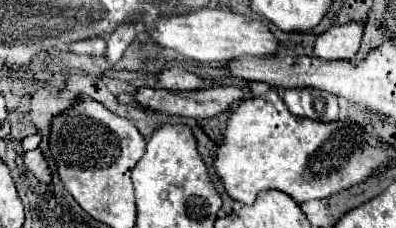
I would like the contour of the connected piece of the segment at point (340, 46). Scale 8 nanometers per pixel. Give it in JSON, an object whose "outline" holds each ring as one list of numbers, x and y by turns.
{"outline":[[356,22,344,26,332,26,320,34,314,44,314,56,322,60,352,60,360,48,362,26]]}

